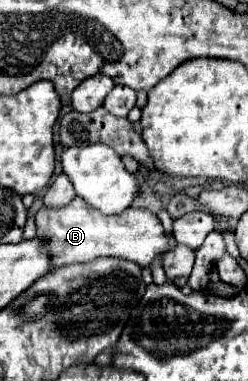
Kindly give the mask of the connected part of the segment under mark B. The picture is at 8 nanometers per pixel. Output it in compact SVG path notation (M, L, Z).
M73 199L67 207L39 207L35 211L37 237L47 241L47 255L55 267L69 263L89 263L99 257L121 257L147 267L157 255L177 247L173 235L165 233L161 221L149 209L129 207L119 215L103 215L83 199Z

